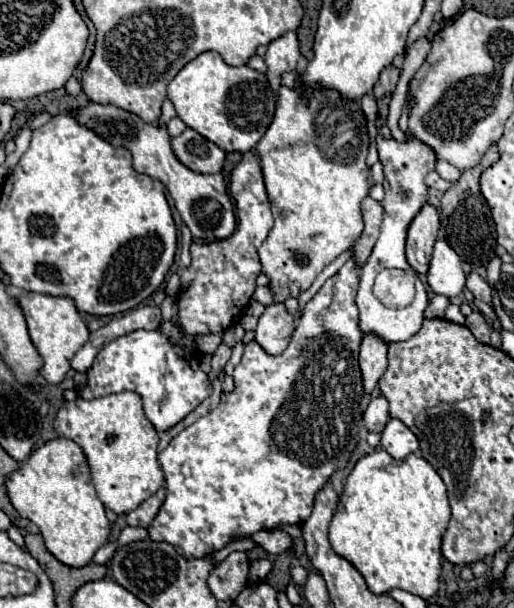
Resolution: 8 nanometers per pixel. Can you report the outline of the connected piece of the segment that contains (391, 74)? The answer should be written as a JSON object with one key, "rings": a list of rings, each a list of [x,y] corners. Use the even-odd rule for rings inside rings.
{"rings":[[[388,65],[388,67],[380,73],[378,83],[374,85],[374,97],[380,99],[380,97],[384,97],[384,95],[394,95],[396,85],[398,85],[398,81],[400,81],[400,73],[402,73],[402,69],[398,69],[398,67],[394,67],[394,65]]]}

